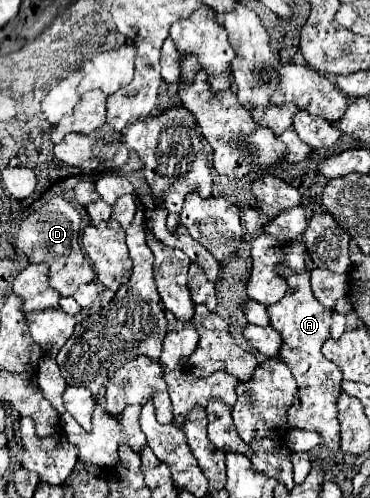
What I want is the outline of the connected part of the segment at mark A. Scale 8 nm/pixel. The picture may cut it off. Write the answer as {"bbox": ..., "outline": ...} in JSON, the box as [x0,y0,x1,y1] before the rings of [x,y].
{"bbox":[268,262,342,452],"outline":[[[284,262],[276,266],[276,274],[288,282],[288,290],[282,300],[268,306],[270,326],[282,336],[280,360],[290,368],[294,374],[300,394],[296,402],[288,410],[288,428],[292,430],[312,430],[320,434],[320,444],[330,452],[338,450],[338,408],[336,398],[340,396],[340,382],[342,374],[336,364],[326,360],[320,352],[322,344],[330,338],[330,316],[332,310],[326,310],[322,304],[316,302],[310,290],[310,268],[306,266],[302,272],[294,272]]]}

